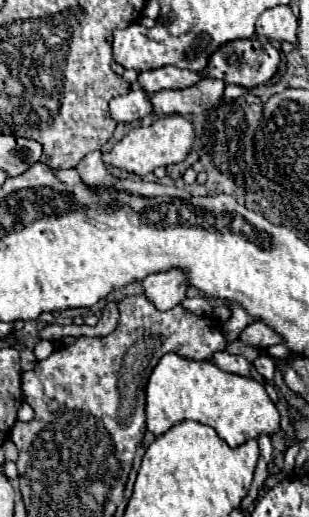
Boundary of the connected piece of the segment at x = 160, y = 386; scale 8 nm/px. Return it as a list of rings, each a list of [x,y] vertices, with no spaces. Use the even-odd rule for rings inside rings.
[[[168,353],[158,361],[146,385],[146,425],[148,431],[158,437],[186,419],[214,427],[230,447],[240,447],[248,439],[280,431],[278,409],[262,383],[220,371],[210,361],[190,361],[176,353]]]

